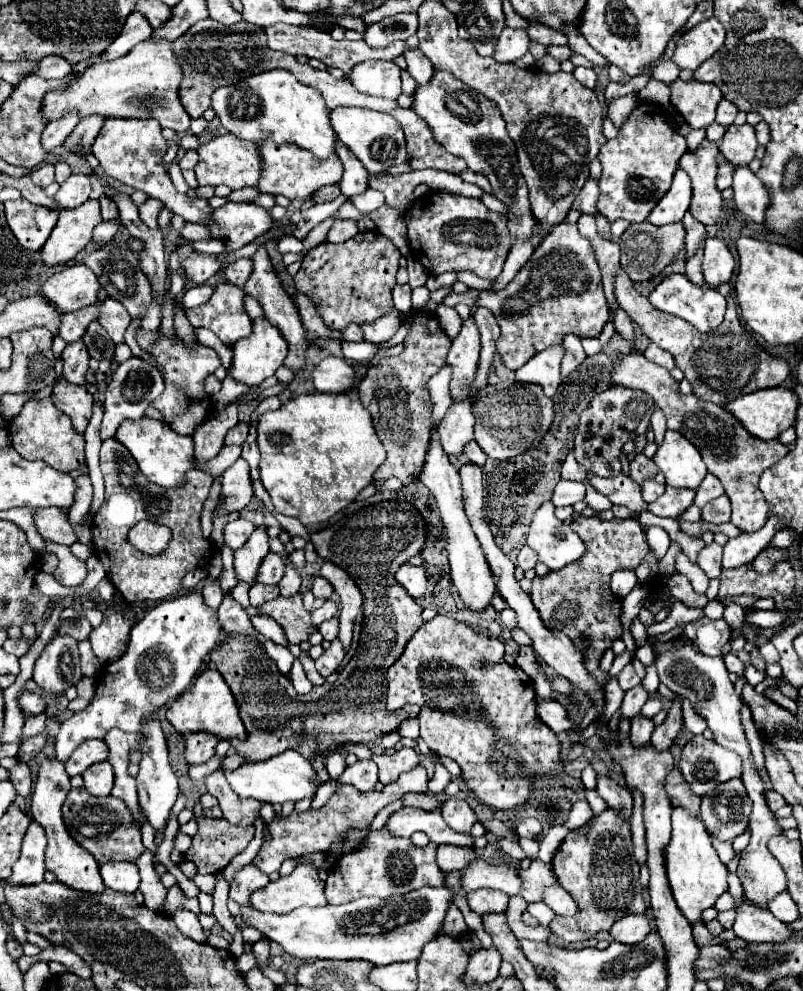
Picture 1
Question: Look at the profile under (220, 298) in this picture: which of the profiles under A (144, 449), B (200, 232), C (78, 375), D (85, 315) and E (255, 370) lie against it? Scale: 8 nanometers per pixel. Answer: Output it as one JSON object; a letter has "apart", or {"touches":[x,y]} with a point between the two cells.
{"A":"apart","B":"apart","C":"apart","D":"apart","E":{"touches":[244,337]}}

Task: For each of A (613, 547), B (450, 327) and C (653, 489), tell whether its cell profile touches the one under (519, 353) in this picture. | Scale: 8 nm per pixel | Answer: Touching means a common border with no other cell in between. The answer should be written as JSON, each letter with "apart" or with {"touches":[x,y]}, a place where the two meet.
{"A":"apart","B":{"touches":[447,305]},"C":"apart"}

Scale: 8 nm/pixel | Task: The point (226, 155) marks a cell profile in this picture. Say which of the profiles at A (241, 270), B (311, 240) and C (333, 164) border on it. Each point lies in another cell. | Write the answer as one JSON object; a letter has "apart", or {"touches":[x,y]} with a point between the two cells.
{"A":"apart","B":"apart","C":{"touches":[260,161]}}

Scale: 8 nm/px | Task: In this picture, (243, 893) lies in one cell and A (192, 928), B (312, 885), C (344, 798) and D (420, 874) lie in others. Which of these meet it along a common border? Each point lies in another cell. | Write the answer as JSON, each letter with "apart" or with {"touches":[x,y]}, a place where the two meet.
{"A":"apart","B":{"touches":[256,889]},"C":{"touches":[259,869]},"D":"apart"}

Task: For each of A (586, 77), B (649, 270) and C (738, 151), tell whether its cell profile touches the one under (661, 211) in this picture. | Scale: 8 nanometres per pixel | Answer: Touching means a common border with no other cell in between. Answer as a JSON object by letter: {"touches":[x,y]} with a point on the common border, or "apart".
{"A":"apart","B":{"touches":[662,225]},"C":"apart"}

